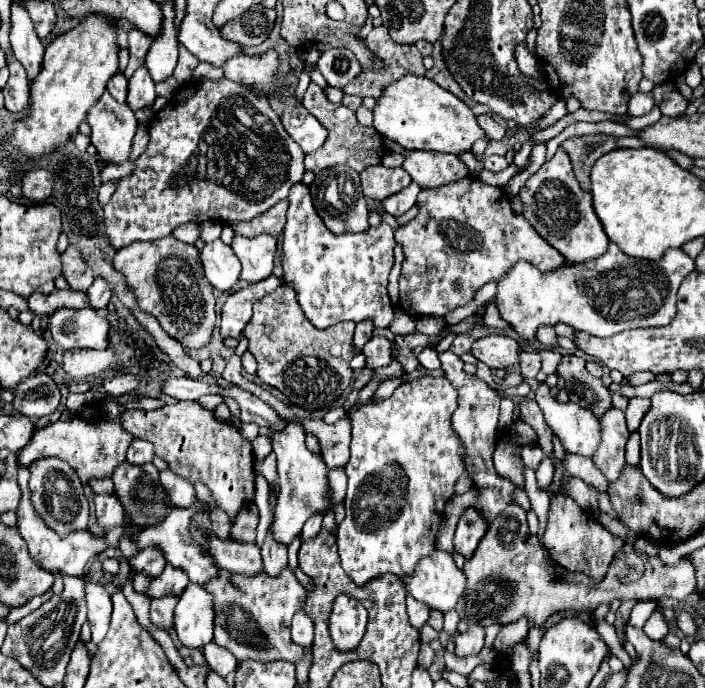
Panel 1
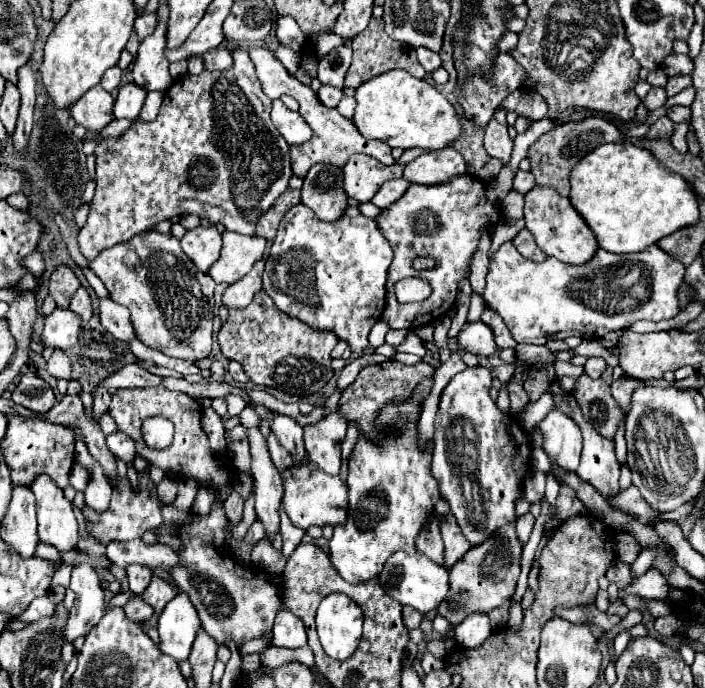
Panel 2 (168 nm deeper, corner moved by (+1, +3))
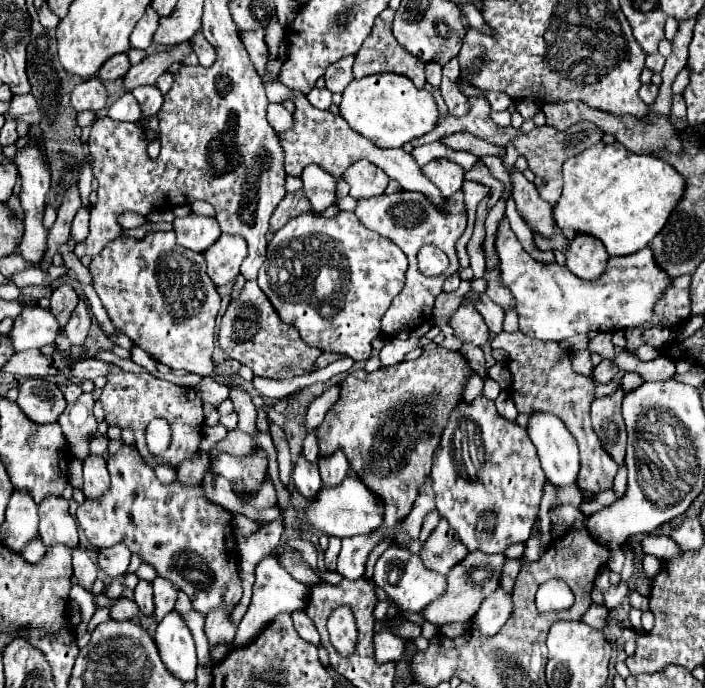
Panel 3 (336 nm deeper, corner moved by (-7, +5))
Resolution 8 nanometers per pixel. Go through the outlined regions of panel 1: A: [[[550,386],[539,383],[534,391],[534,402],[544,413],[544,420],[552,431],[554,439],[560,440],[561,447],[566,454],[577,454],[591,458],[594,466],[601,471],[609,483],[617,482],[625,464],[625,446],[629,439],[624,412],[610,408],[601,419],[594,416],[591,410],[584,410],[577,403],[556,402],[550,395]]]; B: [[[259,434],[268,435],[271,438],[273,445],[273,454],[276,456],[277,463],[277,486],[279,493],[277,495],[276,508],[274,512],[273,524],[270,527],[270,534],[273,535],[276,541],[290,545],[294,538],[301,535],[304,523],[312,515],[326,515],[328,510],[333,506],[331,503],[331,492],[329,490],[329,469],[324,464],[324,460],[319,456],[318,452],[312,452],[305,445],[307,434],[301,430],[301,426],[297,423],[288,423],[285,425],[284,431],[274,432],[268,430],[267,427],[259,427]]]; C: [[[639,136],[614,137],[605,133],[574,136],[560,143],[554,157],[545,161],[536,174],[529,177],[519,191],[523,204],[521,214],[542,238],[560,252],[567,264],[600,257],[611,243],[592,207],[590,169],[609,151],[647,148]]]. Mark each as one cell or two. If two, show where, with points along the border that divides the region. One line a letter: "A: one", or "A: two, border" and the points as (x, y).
A: two, border (600, 419), (599, 443), (591, 457)
B: one
C: two, border (559, 148), (569, 158), (572, 173), (577, 183), (588, 192)

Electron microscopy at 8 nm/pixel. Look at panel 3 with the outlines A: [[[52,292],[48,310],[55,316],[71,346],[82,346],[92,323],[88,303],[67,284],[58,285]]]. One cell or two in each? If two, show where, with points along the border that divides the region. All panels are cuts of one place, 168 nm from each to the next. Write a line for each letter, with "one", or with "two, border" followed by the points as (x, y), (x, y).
A: two, border (79, 298), (65, 325), (62, 327)

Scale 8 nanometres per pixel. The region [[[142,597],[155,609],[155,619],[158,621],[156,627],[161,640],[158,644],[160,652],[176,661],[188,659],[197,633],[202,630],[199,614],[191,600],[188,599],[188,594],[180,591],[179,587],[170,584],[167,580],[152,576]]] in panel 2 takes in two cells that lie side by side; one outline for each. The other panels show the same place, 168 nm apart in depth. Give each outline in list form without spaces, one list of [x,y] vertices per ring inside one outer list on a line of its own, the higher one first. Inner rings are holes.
[[[152,576],[146,591],[143,592],[143,600],[155,609],[155,619],[161,615],[161,612],[167,607],[167,603],[177,595],[180,589],[173,584],[163,580],[159,576]]]
[[[180,591],[156,620],[160,652],[176,661],[188,659],[197,633],[202,630],[199,614],[188,594]]]

